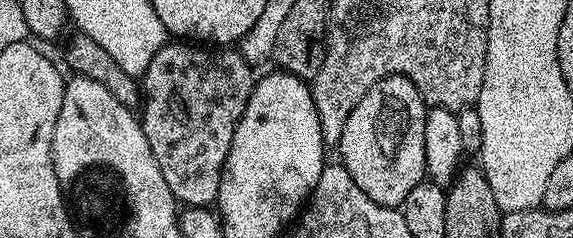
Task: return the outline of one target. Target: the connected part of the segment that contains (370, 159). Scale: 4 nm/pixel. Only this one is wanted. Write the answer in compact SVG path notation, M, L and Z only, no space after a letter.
M385 77L355 103L339 142L340 164L355 179L359 191L380 205L400 207L413 188L426 180L425 115L427 106L421 92L406 77Z

